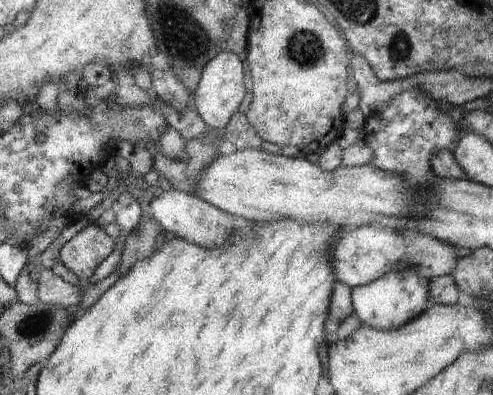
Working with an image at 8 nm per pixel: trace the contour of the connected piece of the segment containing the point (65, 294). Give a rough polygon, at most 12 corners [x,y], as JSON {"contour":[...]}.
{"contour":[[50,269],[39,273],[38,302],[79,306],[85,287],[64,282]]}

